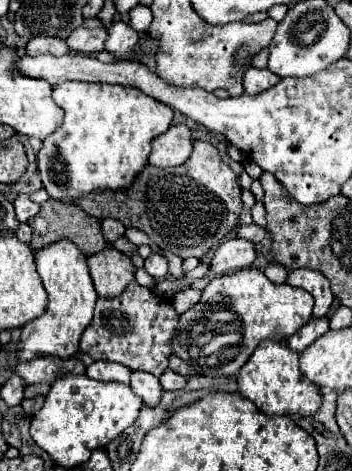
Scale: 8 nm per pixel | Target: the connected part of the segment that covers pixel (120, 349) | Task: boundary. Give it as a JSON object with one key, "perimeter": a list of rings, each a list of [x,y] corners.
{"perimeter":[[[132,282],[116,298],[98,298],[92,324],[88,324],[80,340],[80,350],[94,360],[120,362],[130,370],[146,370],[160,376],[168,368],[168,356],[172,354],[168,342],[176,334],[176,322],[178,314],[168,300],[154,296],[148,288]]]}

